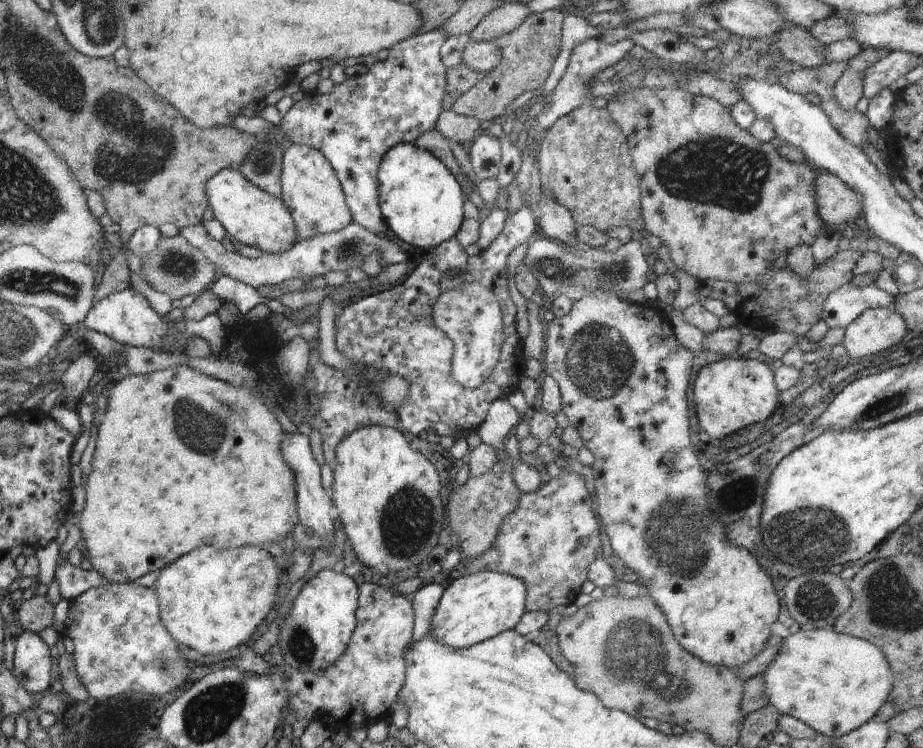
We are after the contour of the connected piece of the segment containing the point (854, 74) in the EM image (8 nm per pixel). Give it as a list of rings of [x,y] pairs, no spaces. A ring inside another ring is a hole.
[[[884,47],[862,49],[855,57],[844,64],[834,89],[836,102],[847,111],[856,109],[856,103],[863,96],[865,76],[871,66],[884,58],[889,50]]]

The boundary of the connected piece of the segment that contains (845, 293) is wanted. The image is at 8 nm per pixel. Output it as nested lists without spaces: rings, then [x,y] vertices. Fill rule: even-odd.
[[[846,283],[828,295],[823,304],[821,319],[829,328],[834,326],[846,328],[865,310],[880,307],[896,311],[894,296],[875,285],[858,287]]]

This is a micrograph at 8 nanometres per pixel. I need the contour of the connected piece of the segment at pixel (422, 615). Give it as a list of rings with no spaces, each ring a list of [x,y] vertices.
[[[434,581],[425,582],[411,595],[410,601],[413,604],[415,623],[413,626],[412,643],[418,643],[425,635],[429,634],[429,624],[438,602],[442,598],[445,583]]]

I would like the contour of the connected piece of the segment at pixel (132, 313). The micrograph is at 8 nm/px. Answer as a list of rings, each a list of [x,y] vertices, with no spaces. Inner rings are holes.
[[[126,289],[104,296],[94,305],[83,320],[83,328],[102,333],[123,345],[168,353],[169,347],[174,347],[181,337],[193,337],[196,336],[196,332],[220,332],[222,324],[218,324],[218,314],[208,314],[199,321],[180,320],[167,323],[150,307],[150,303],[142,293],[134,289]]]

